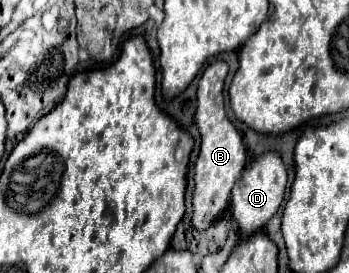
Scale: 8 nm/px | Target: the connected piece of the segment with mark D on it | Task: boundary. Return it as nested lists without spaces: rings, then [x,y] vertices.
[[[270,151],[270,153],[264,153],[258,159],[254,159],[244,169],[240,181],[232,189],[230,209],[232,209],[234,221],[238,223],[240,233],[254,235],[254,233],[262,231],[264,225],[272,219],[272,215],[282,205],[284,193],[286,193],[286,169],[284,169],[284,163],[282,163],[280,155],[276,151]]]

